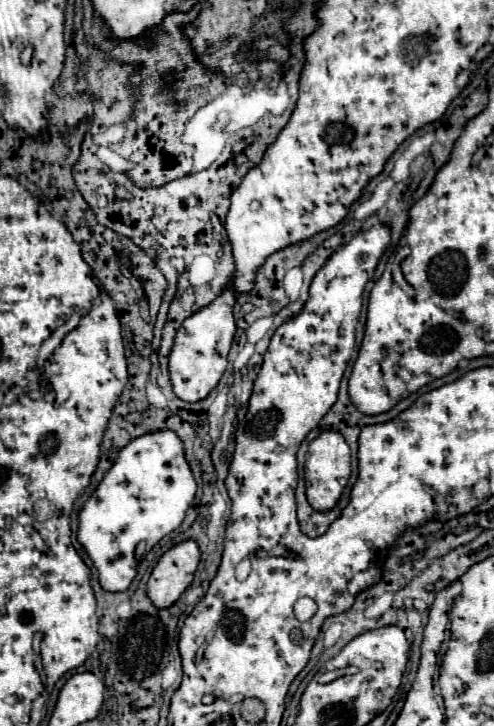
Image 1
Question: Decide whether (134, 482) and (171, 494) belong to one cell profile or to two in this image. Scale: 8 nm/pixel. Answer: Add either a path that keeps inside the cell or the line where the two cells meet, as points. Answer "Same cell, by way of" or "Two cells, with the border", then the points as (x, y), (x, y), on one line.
Same cell, by way of (152, 491)

